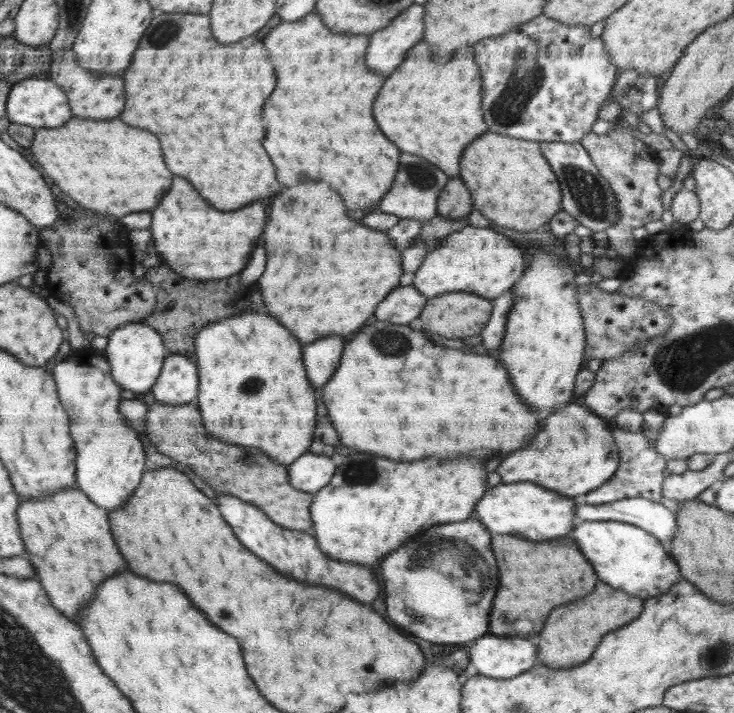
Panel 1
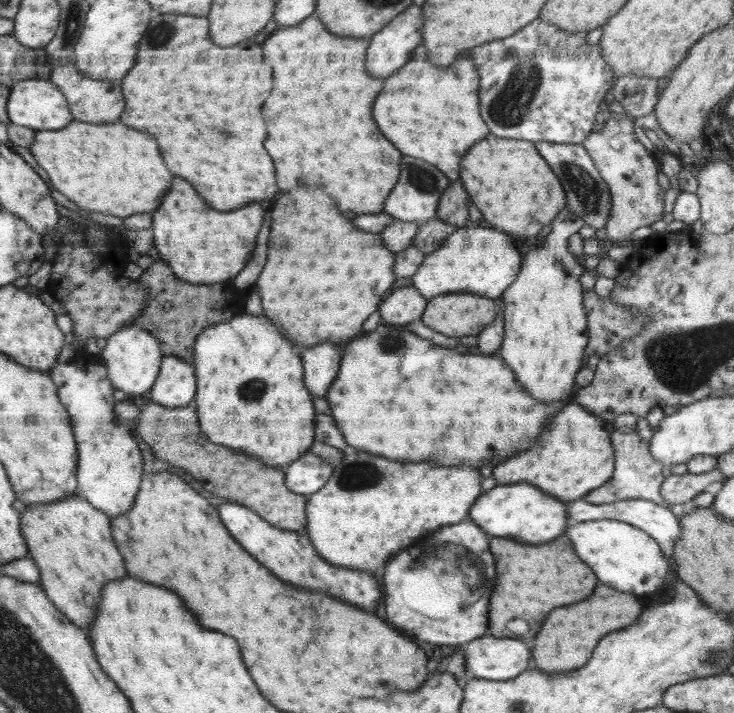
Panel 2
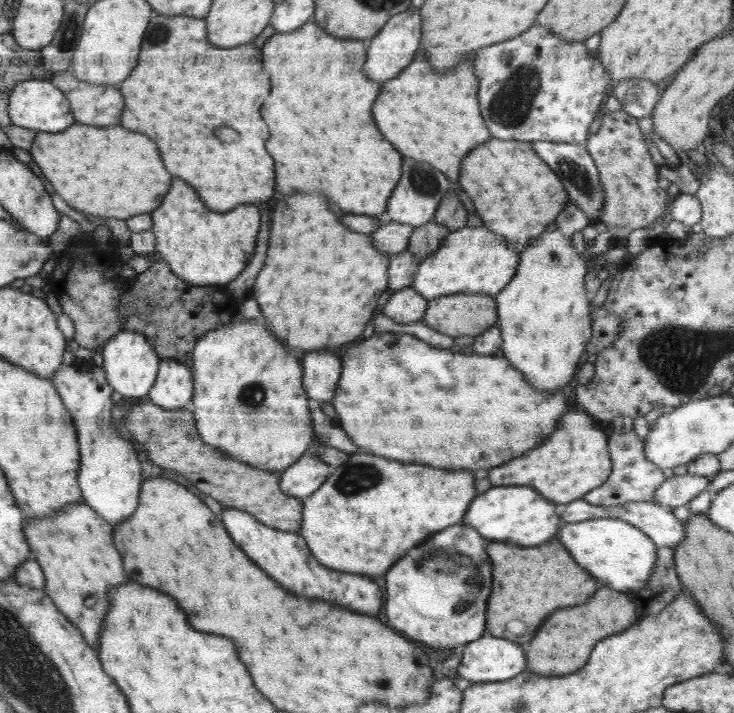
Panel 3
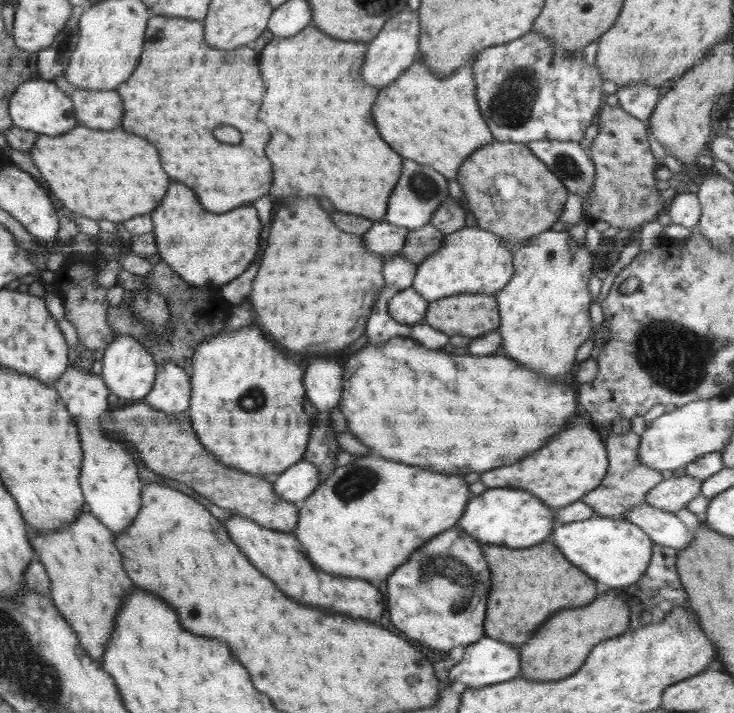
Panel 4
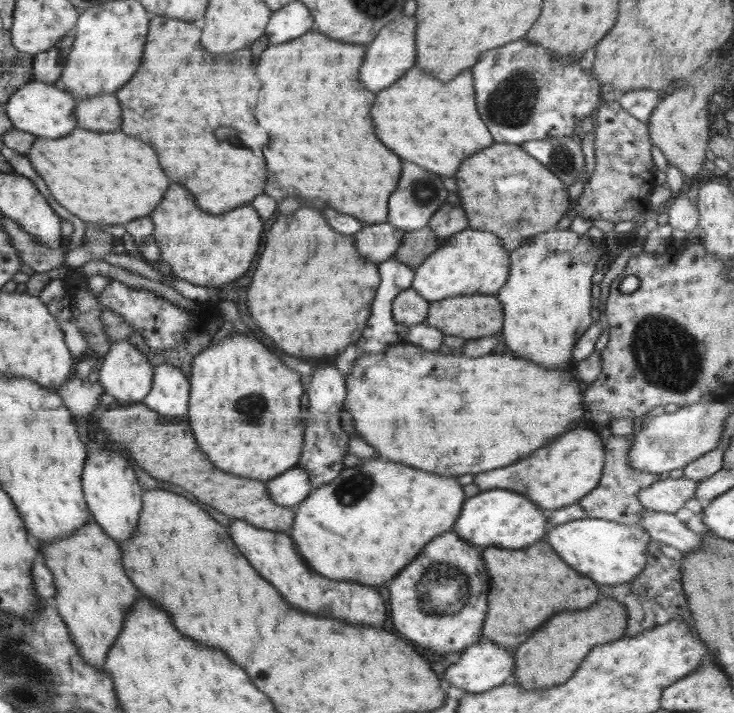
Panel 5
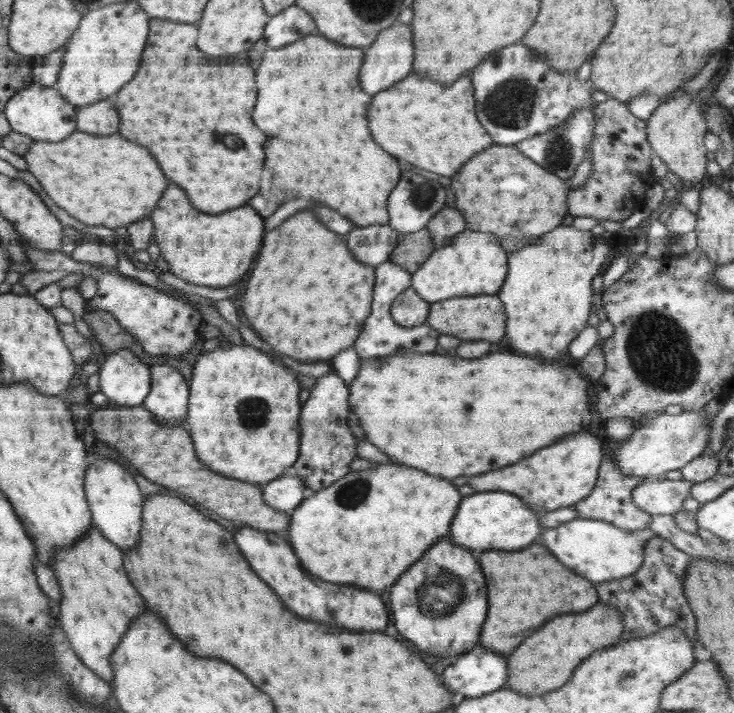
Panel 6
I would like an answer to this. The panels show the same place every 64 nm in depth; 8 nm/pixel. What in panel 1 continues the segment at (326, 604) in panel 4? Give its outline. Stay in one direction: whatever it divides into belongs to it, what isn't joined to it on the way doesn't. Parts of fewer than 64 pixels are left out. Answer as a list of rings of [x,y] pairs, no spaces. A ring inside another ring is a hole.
[[[228,493],[218,496],[218,508],[224,516],[224,520],[234,528],[234,534],[238,540],[254,552],[258,558],[272,564],[276,570],[284,572],[286,576],[298,580],[298,582],[310,582],[310,584],[322,584],[336,588],[360,602],[372,602],[378,596],[378,580],[374,574],[360,564],[344,564],[340,560],[332,560],[320,552],[316,537],[311,531],[297,531],[282,527],[274,523],[264,511],[258,507],[240,500]]]

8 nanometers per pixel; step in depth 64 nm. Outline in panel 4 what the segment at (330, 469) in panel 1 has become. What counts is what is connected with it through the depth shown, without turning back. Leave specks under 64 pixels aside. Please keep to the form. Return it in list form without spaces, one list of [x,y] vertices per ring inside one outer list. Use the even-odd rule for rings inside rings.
[[[302,458],[300,462],[288,467],[273,477],[274,492],[282,499],[301,506],[318,488],[320,469],[314,463]]]

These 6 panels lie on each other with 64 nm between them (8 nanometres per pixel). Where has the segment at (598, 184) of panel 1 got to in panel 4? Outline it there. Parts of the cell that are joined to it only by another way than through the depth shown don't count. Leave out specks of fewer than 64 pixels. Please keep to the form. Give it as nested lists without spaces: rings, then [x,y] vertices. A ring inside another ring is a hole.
[[[543,140],[528,143],[528,148],[548,166],[569,190],[588,200],[594,186],[595,165],[581,142],[566,140]]]

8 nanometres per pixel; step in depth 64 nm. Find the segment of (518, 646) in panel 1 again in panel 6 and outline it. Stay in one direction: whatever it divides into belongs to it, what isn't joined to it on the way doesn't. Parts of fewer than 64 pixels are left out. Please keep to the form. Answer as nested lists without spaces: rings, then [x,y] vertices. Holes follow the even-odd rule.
[[[478,644],[472,650],[458,656],[455,663],[448,663],[441,674],[444,686],[451,692],[460,692],[464,697],[487,695],[500,689],[508,678],[508,660],[492,649],[486,649]]]

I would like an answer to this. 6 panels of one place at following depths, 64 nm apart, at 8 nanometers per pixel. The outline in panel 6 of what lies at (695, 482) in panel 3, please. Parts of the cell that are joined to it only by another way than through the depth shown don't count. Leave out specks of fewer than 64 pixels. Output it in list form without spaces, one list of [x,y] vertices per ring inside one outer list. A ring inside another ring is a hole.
[[[647,478],[632,490],[636,507],[651,515],[673,515],[683,510],[683,502],[690,496],[693,482]]]

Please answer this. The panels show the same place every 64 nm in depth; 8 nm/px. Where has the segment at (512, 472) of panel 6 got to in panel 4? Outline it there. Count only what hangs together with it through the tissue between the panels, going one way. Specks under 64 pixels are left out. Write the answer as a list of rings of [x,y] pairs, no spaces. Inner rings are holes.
[[[580,414],[570,418],[568,428],[554,436],[546,446],[536,450],[534,454],[522,458],[516,464],[494,468],[480,476],[488,488],[524,488],[536,494],[543,503],[556,509],[581,499],[585,494],[600,486],[608,472],[608,455],[605,442],[596,431],[590,416]]]

